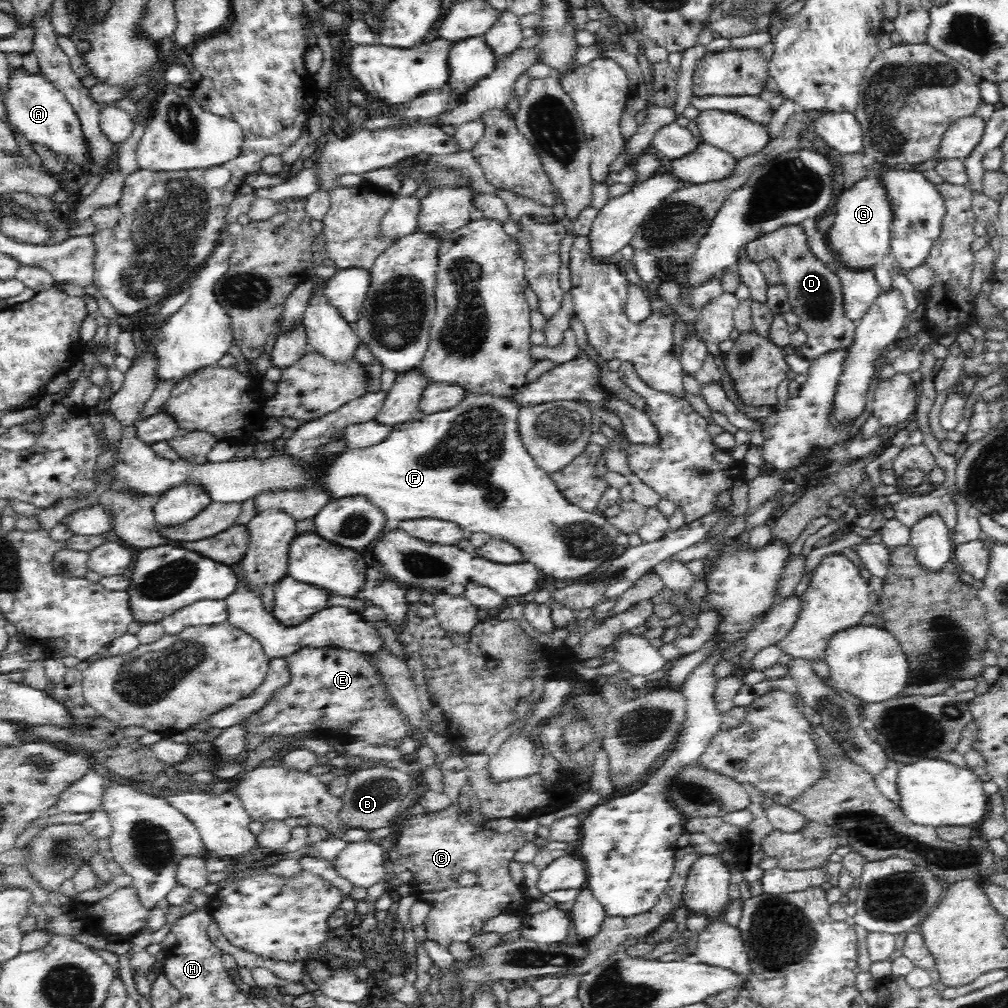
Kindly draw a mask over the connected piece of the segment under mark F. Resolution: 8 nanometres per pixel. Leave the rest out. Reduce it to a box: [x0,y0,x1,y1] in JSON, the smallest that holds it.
[87,344,620,582]

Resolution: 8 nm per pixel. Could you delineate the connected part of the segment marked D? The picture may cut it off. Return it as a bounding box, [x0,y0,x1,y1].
[745,225,857,362]

